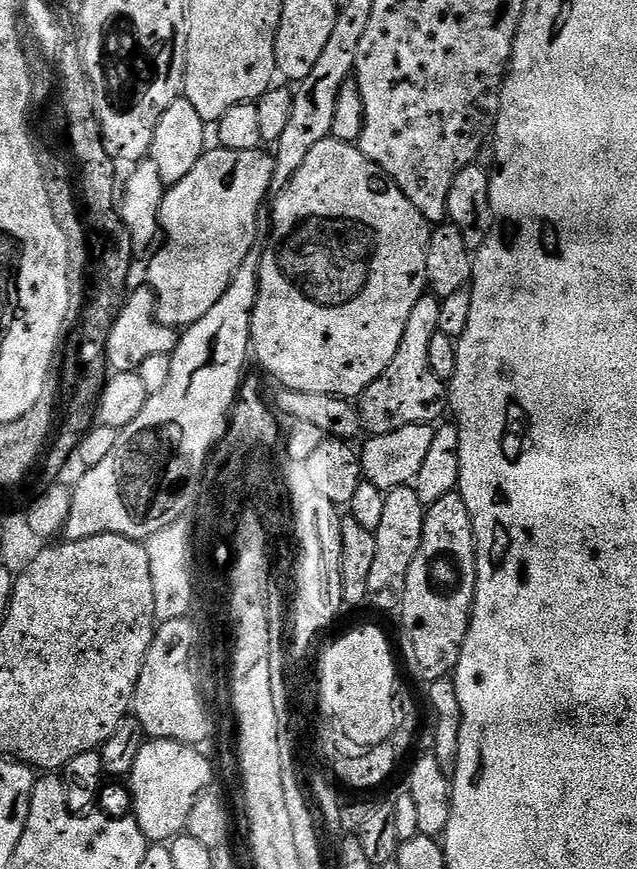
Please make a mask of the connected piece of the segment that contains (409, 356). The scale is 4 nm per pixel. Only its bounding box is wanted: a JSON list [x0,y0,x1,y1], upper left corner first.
[358,294,446,436]

